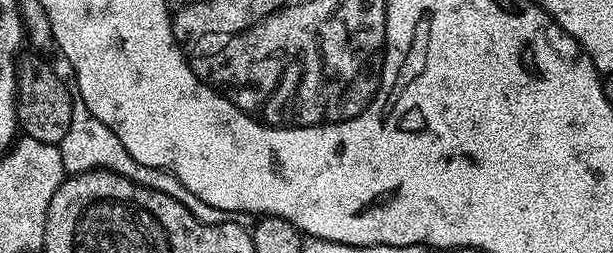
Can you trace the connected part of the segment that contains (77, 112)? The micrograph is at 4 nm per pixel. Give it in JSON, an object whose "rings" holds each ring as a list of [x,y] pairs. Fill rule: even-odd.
{"rings":[[[75,93],[72,94],[71,99],[72,120],[65,137],[61,138],[57,144],[61,153],[61,165],[68,176],[80,175],[96,169],[112,171],[137,185],[157,189],[157,193],[165,193],[169,197],[181,201],[181,205],[185,205],[185,209],[189,209],[189,213],[193,213],[193,217],[197,217],[197,221],[202,223],[236,223],[238,227],[246,228],[252,226],[253,217],[248,211],[213,209],[213,205],[205,205],[205,201],[201,201],[197,197],[197,193],[189,193],[189,189],[185,189],[185,185],[181,185],[181,181],[177,181],[177,177],[173,177],[173,173],[149,165],[141,165],[141,161],[133,161],[133,157],[129,157],[129,149],[125,149],[125,145],[121,145],[121,141],[117,141],[113,129],[109,129],[109,125],[97,121],[97,117],[93,117],[93,113],[89,113],[82,97]]]}

